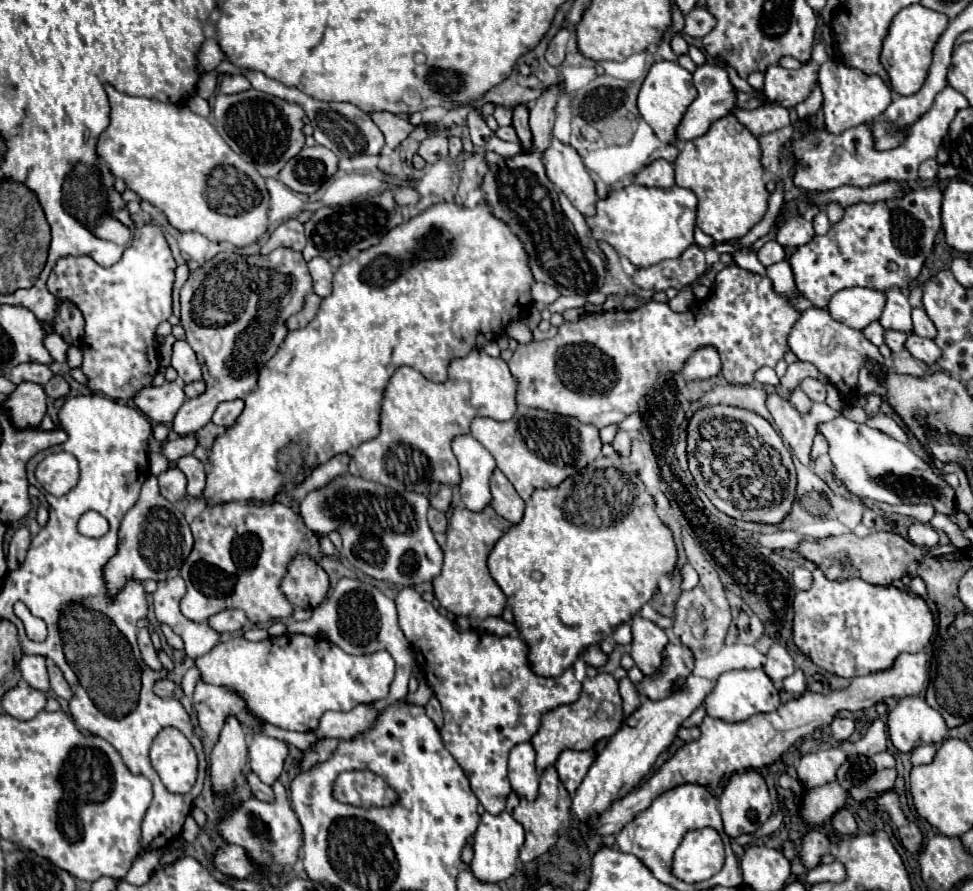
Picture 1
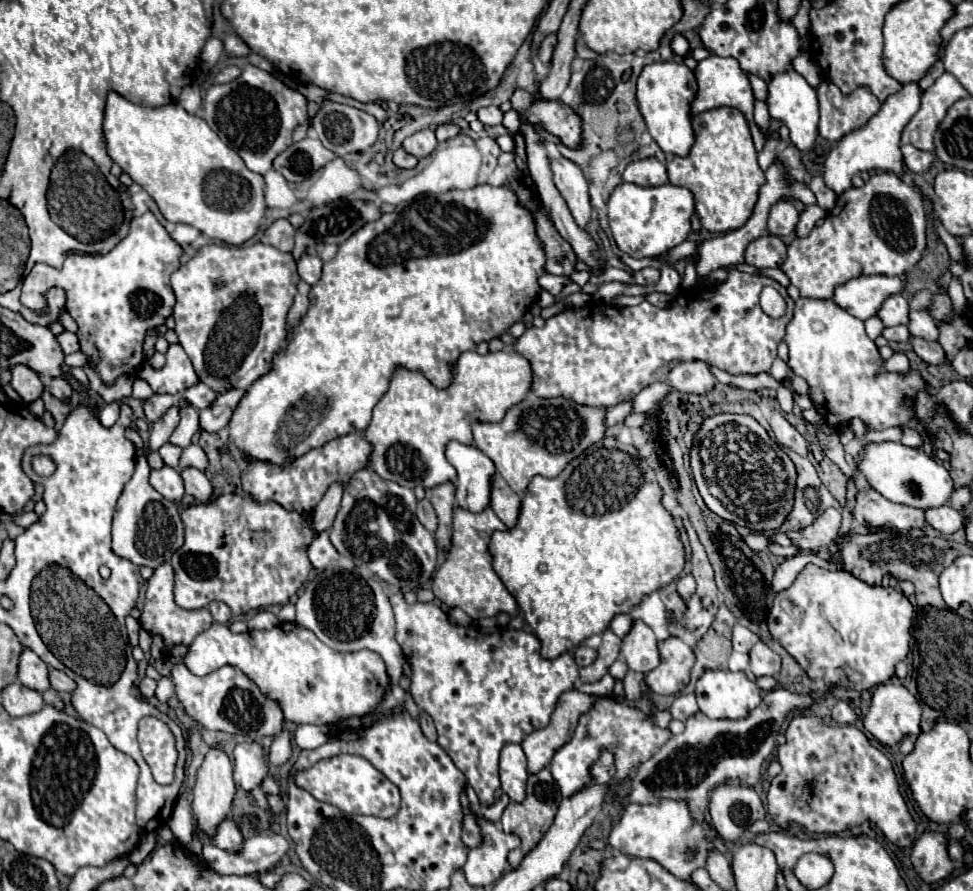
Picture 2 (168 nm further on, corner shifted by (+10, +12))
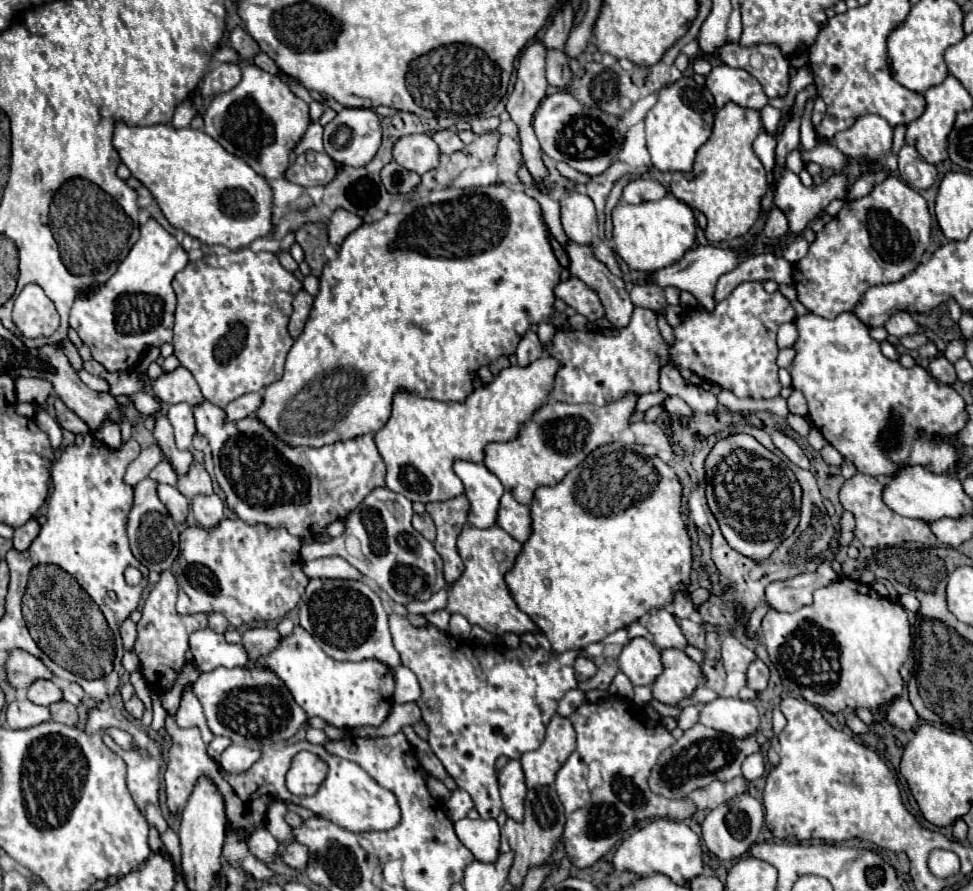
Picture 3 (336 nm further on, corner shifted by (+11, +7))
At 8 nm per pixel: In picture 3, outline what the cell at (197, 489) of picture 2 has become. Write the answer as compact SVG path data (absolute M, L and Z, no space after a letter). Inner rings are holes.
M211 493L211 495L193 497L191 509L193 509L193 515L201 527L215 527L223 519L225 505L219 499L219 495Z

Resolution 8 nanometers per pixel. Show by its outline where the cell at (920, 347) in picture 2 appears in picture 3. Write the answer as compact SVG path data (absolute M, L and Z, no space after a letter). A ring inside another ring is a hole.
M939 355L939 357L935 357L935 359L929 361L929 373L931 373L937 381L947 383L947 385L951 385L951 383L957 381L957 375L955 375L955 367L953 367L953 363L947 361L943 355Z

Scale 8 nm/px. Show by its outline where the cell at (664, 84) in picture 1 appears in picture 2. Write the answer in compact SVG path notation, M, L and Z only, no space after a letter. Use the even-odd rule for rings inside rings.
M654 62L646 66L638 78L638 106L644 110L644 120L650 136L662 148L664 154L686 156L694 144L692 110L690 104L696 98L698 84L694 72L684 62Z

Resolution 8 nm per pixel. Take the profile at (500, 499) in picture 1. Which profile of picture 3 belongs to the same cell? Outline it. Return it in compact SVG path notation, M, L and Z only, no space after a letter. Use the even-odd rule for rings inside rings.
M505 491L501 497L501 503L499 503L497 525L503 527L509 535L513 535L513 539L517 539L519 543L525 543L531 533L529 507L517 503L513 499L513 495L509 491Z

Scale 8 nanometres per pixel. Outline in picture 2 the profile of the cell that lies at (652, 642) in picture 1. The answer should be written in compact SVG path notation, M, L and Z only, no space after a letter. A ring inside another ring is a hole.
M634 620L630 634L622 640L620 654L624 656L628 668L636 674L646 674L660 664L656 636L642 620Z

